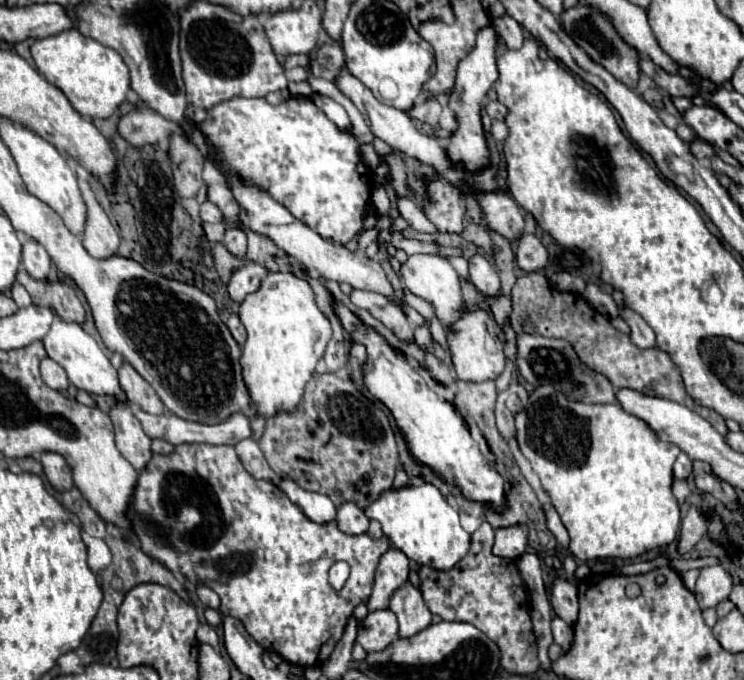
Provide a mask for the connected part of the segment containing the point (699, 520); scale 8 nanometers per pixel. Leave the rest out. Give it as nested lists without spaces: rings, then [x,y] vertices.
[[[691,505],[687,515],[683,517],[683,525],[681,525],[681,537],[679,537],[679,553],[687,553],[693,549],[693,545],[705,535],[707,531],[707,519],[705,515]]]

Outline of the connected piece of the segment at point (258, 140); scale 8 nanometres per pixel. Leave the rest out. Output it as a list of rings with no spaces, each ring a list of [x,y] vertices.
[[[233,97],[211,107],[205,121],[199,123],[199,129],[207,141],[205,157],[223,177],[237,177],[247,185],[269,193],[277,203],[287,207],[293,217],[303,221],[323,239],[347,245],[363,229],[363,215],[371,199],[373,175],[361,163],[359,143],[353,133],[331,123],[311,97],[289,97],[279,105],[269,105],[265,99]]]

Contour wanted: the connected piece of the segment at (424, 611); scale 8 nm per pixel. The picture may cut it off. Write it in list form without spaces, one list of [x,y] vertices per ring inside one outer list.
[[[405,581],[393,593],[389,601],[389,609],[399,619],[401,637],[411,637],[431,625],[431,611],[425,607],[425,601],[421,599],[421,591],[411,581]]]

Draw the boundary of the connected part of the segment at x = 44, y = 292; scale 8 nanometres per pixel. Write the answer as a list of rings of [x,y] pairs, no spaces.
[[[25,269],[17,273],[17,281],[29,291],[35,305],[51,307],[57,311],[59,317],[65,321],[81,323],[85,319],[85,309],[75,291],[67,283],[47,283],[47,281],[35,281],[27,275]]]

